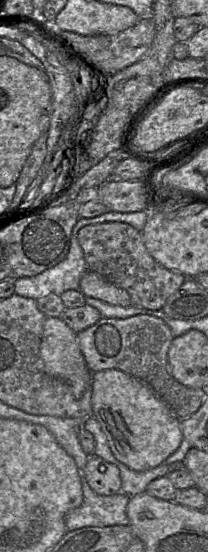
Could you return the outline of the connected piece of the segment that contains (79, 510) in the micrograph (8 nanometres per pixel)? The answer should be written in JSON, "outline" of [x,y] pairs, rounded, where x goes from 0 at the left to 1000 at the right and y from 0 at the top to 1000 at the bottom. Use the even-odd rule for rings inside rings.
{"outline":[[[389,862],[399,909],[313,937],[322,962],[404,955],[510,955],[538,951],[620,951],[611,915],[625,899],[572,891],[548,897],[476,897]]]}

